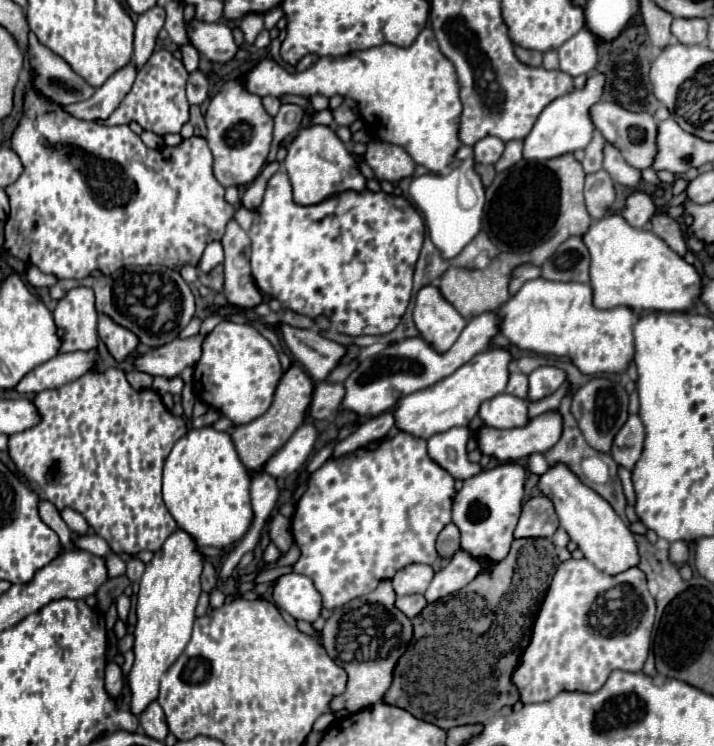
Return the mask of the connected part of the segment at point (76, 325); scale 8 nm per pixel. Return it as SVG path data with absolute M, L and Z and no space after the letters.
M75 287L59 299L55 311L55 323L63 337L61 353L87 351L97 347L97 311L95 295L89 287Z

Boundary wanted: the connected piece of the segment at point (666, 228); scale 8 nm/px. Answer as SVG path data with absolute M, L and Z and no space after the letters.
M659 215L659 217L653 217L651 219L651 229L655 235L659 235L673 251L677 251L682 257L687 252L687 245L685 245L685 235L683 235L683 229L681 225L671 219L669 215Z

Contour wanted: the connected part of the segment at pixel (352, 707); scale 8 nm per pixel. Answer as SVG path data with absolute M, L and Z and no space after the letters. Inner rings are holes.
M381 581L377 589L349 601L345 607L335 609L333 615L325 621L321 631L321 645L325 647L327 655L347 671L345 693L329 703L333 713L341 709L347 709L349 713L363 711L365 707L379 703L389 689L395 663L405 653L405 647L413 637L411 619L393 605L395 597L397 595L391 587L391 581Z

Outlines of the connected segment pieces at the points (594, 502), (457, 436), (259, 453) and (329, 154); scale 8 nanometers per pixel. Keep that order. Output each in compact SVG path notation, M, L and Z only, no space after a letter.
M565 465L551 467L545 475L541 475L539 489L545 497L549 497L553 501L561 527L579 545L585 559L589 559L599 571L617 575L621 571L627 571L629 567L639 565L641 557L639 557L637 543L635 543L635 537L629 531L629 527L619 519L619 515L601 495L597 495L587 485L583 485L579 481L579 477L575 473L571 473Z
M453 427L445 433L437 433L427 441L429 457L441 465L455 479L469 479L481 471L477 463L467 459L467 441L471 431L467 427Z
M291 363L289 369L281 375L281 381L275 389L273 395L273 403L269 407L269 411L265 415L261 415L259 419L245 423L245 425L233 425L227 417L221 417L213 427L217 431L225 431L231 435L233 445L239 453L239 459L243 461L243 465L251 471L261 471L261 467L265 465L265 461L285 445L285 441L295 433L295 429L303 423L307 411L309 411L309 403L313 399L313 379L305 373L305 369L299 363Z
M325 125L301 129L287 147L283 165L293 185L293 201L299 205L317 205L343 191L365 191L367 179L361 175L355 157L347 151L335 131Z

